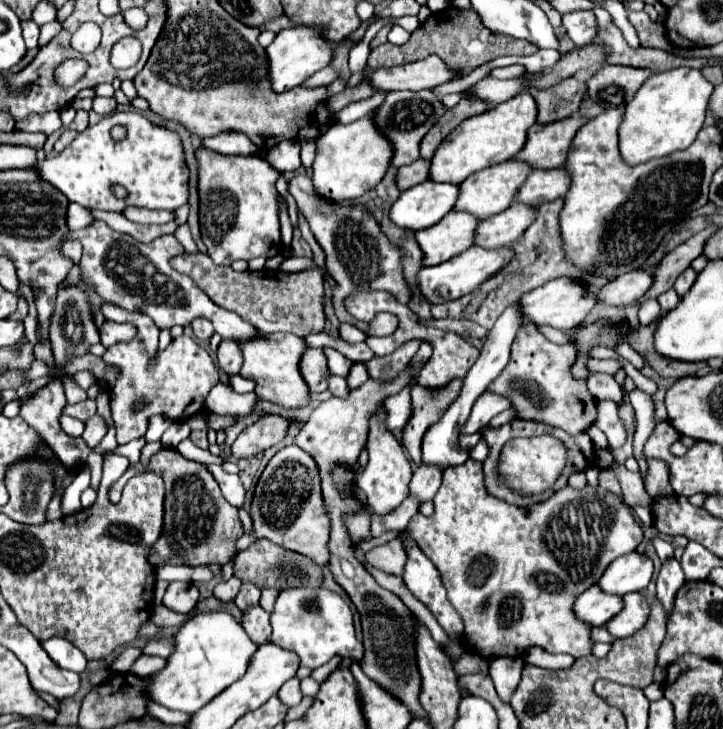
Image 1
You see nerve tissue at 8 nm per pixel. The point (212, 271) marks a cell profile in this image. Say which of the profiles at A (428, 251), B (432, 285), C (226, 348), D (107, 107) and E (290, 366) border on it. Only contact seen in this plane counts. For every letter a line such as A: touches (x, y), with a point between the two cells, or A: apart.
A: apart
B: apart
C: apart
D: apart
E: touches (282, 332)

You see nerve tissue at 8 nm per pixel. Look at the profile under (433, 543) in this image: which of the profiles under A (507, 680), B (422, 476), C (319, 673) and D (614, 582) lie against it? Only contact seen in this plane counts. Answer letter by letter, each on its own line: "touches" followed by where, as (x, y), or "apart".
A: touches (506, 656)
B: touches (439, 486)
C: apart
D: touches (611, 562)

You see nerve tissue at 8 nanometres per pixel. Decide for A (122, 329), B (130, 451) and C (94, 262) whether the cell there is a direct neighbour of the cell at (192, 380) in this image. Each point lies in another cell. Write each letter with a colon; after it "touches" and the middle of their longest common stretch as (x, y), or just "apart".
A: touches (124, 322)
B: touches (131, 440)
C: touches (135, 311)

